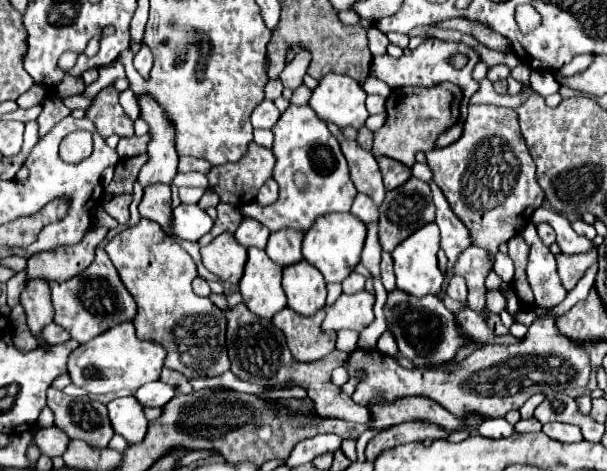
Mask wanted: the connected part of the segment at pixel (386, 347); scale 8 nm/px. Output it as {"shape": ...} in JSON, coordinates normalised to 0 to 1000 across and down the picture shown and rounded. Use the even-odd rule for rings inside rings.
{"shape":[[[636,703],[626,720],[623,720],[619,737],[624,745],[629,745],[633,754],[643,754],[643,758],[652,758],[656,754],[656,737],[652,737],[652,724],[646,715],[643,703]]]}

